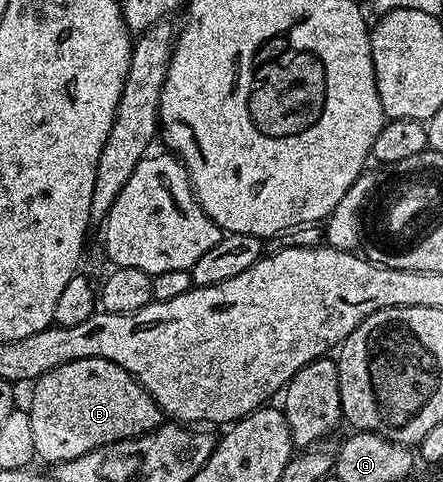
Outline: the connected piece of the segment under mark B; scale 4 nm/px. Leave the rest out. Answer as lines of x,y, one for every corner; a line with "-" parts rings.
88,358
75,360
42,374
32,383
33,399
27,403
31,432
35,439
35,452
40,461
56,464
75,460
75,456
83,456
95,448
105,446
108,442
118,442
124,438
136,438
157,429
162,425
163,415
157,402
140,386
137,379
132,378
126,370
119,368
111,360

